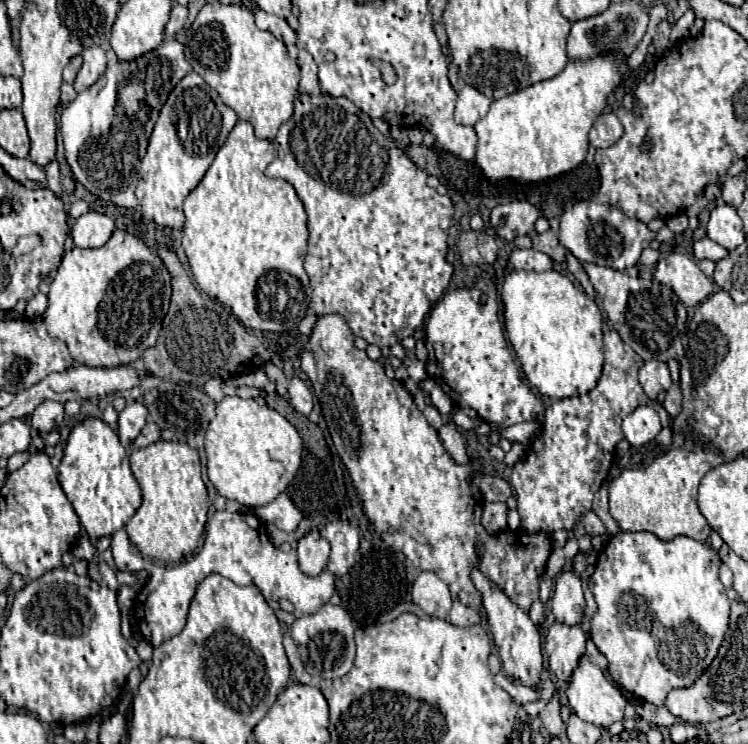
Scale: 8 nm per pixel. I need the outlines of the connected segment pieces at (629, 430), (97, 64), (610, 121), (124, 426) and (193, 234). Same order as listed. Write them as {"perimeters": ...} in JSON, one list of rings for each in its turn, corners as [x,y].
{"perimeters":[[[[638,406],[622,420],[622,432],[624,438],[632,446],[642,446],[656,438],[660,432],[660,418],[658,412],[652,406]]],[[[92,46],[84,50],[82,56],[84,56],[84,64],[74,82],[76,92],[82,92],[88,86],[92,86],[92,82],[96,82],[96,78],[100,78],[100,74],[104,74],[106,70],[106,52],[100,46]]],[[[612,112],[602,114],[590,130],[590,144],[594,148],[608,148],[620,140],[622,132],[624,130],[622,130],[622,124],[616,118],[616,114],[612,114]]],[[[140,400],[128,404],[120,412],[118,436],[120,436],[120,442],[122,442],[124,448],[128,448],[134,442],[134,438],[140,434],[140,430],[146,424],[146,416],[148,416],[148,410],[146,410],[146,406]]],[[[238,120],[200,184],[184,200],[186,224],[182,230],[182,248],[188,256],[190,270],[200,290],[232,308],[234,316],[244,326],[254,330],[284,332],[300,324],[308,312],[312,296],[312,288],[302,266],[306,256],[308,228],[306,212],[300,198],[296,196],[296,190],[286,180],[264,176],[264,168],[272,160],[272,144],[268,140],[256,138],[250,122]]]]}

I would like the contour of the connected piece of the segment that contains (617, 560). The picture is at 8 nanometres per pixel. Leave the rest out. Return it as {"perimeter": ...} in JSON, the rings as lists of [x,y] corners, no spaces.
{"perimeter":[[[618,532],[616,536],[612,536],[612,540],[600,552],[598,562],[596,562],[596,570],[590,576],[590,590],[592,590],[594,600],[598,604],[598,612],[592,618],[592,642],[608,658],[608,674],[620,688],[628,690],[630,694],[634,694],[636,698],[640,698],[644,702],[652,702],[656,706],[662,706],[664,698],[670,690],[692,686],[694,680],[710,666],[710,662],[718,654],[718,648],[720,648],[724,634],[728,630],[728,614],[730,614],[730,602],[726,598],[726,588],[718,578],[718,566],[720,566],[720,558],[718,558],[716,550],[712,550],[708,544],[692,540],[688,536],[676,536],[670,542],[656,538],[652,532]]]}

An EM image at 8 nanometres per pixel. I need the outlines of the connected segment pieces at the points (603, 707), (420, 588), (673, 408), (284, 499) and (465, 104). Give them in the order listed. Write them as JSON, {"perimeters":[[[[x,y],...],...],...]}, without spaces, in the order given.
{"perimeters":[[[[584,654],[580,658],[580,664],[578,668],[574,670],[574,676],[572,676],[572,682],[568,684],[568,690],[566,690],[566,696],[568,696],[568,702],[572,706],[572,710],[584,720],[584,722],[590,722],[594,726],[602,726],[602,728],[608,728],[610,724],[618,722],[624,718],[624,708],[626,708],[626,698],[624,694],[620,692],[620,688],[606,680],[604,672],[590,662],[588,654]]],[[[420,572],[412,586],[412,600],[428,616],[446,620],[452,608],[452,598],[448,586],[434,572]]],[[[674,384],[668,392],[666,392],[666,400],[664,400],[664,408],[670,416],[676,416],[682,410],[682,392],[680,386]]],[[[280,494],[270,504],[254,508],[254,514],[284,532],[294,532],[298,528],[298,522],[302,520],[300,510],[292,504],[292,500],[286,494]]],[[[464,86],[458,92],[458,102],[456,102],[456,122],[464,126],[476,124],[484,114],[488,114],[492,100],[480,94],[472,86]]]]}

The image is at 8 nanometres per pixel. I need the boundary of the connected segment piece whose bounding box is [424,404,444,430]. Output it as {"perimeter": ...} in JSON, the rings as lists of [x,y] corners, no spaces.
{"perimeter":[[[428,404],[426,408],[424,408],[424,416],[426,416],[426,420],[438,430],[442,424],[444,424],[444,420],[442,420],[442,416],[440,416],[440,412],[432,406],[432,404]]]}

